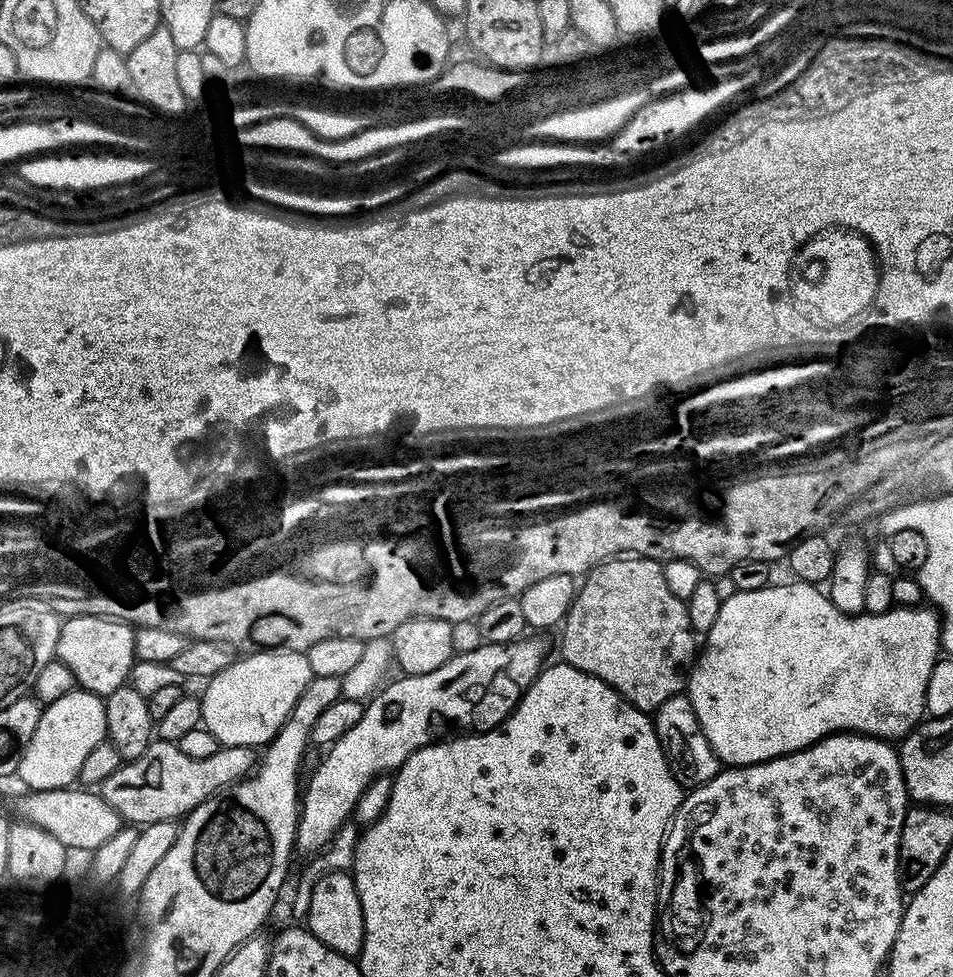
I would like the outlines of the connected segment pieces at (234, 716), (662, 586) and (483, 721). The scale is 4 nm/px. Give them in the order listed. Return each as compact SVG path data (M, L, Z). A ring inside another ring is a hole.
M256 650L250 656L233 659L231 666L222 670L207 681L208 689L202 692L200 705L202 706L203 727L220 740L221 745L230 748L252 748L260 744L264 746L276 735L283 726L285 718L292 712L298 702L302 690L312 680L312 671L307 655L303 652L289 652L285 650Z
M633 555L631 558L613 558L606 560L598 567L593 568L591 572L587 573L586 579L579 585L575 604L572 605L568 615L562 621L563 628L564 638L560 642L560 652L564 655L561 656L563 663L574 666L586 674L594 674L594 678L602 678L602 682L606 682L611 686L623 700L629 700L635 708L649 714L655 713L656 708L662 706L662 702L666 702L666 698L679 696L685 691L690 669L698 655L698 644L696 648L698 633L692 629L692 623L688 617L687 603L679 600L674 594L670 594L670 586L666 586L663 563L659 560L649 560L646 556Z
M528 639L513 640L510 644L485 642L478 650L455 653L446 662L442 662L438 670L430 670L430 674L401 675L400 680L393 684L385 683L364 704L364 713L358 726L346 730L346 734L342 734L342 738L338 738L338 742L334 742L325 751L328 753L325 754L324 761L313 770L312 777L309 780L307 777L296 826L296 848L310 852L309 854L323 852L332 844L344 825L349 823L359 796L370 786L372 780L395 773L406 762L406 758L410 758L410 754L439 741L451 724L460 728L456 730L471 730L473 733L499 729L546 664L543 646L536 640Z

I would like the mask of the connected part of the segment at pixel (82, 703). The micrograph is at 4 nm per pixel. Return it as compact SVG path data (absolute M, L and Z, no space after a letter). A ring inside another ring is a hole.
M68 692L41 711L38 730L34 730L34 738L30 738L22 754L18 780L33 792L75 785L80 780L82 762L90 758L94 746L105 743L107 734L104 700L92 692Z

